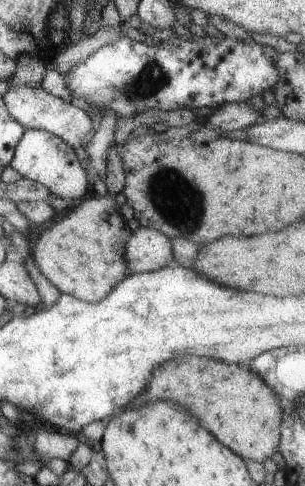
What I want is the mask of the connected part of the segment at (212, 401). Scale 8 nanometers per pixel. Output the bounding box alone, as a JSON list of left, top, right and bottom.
[145,357,284,462]

